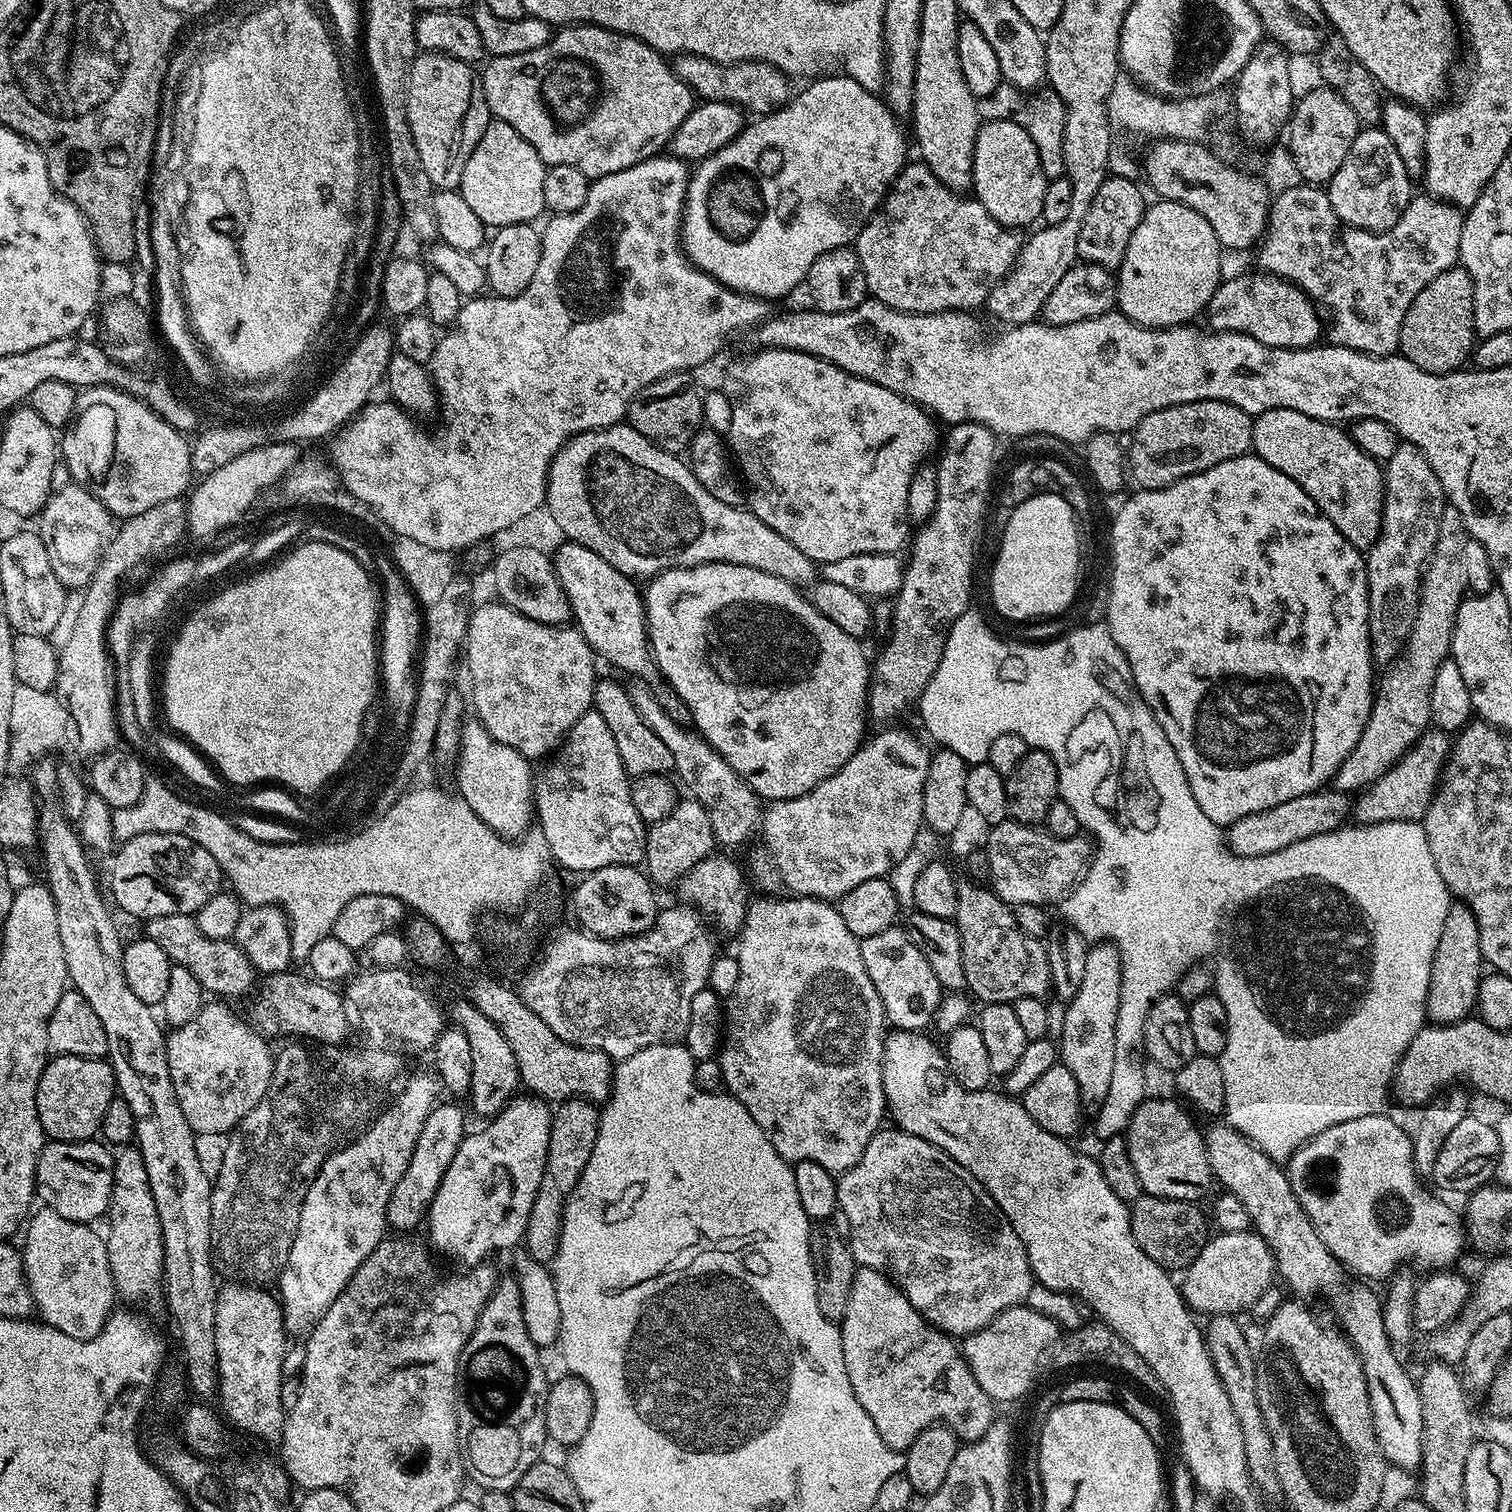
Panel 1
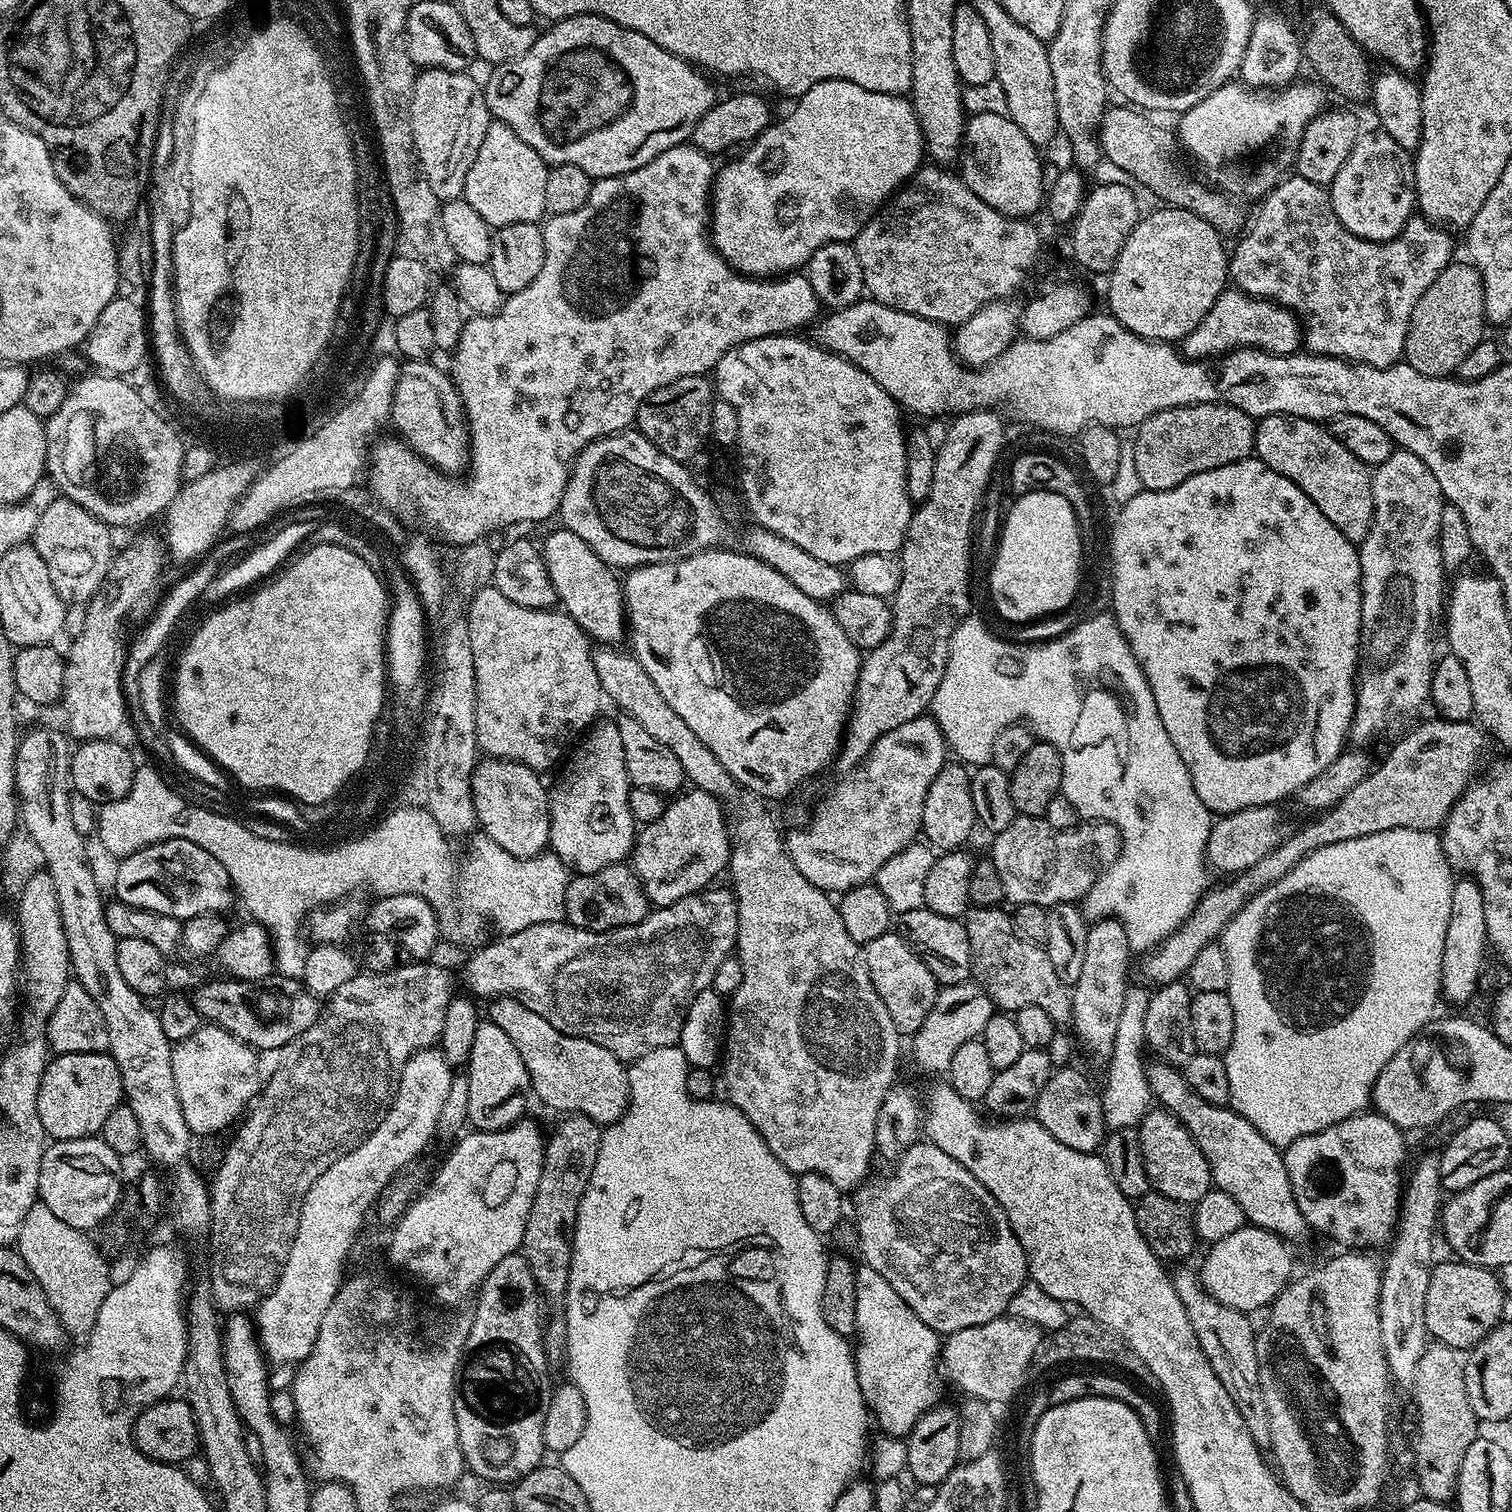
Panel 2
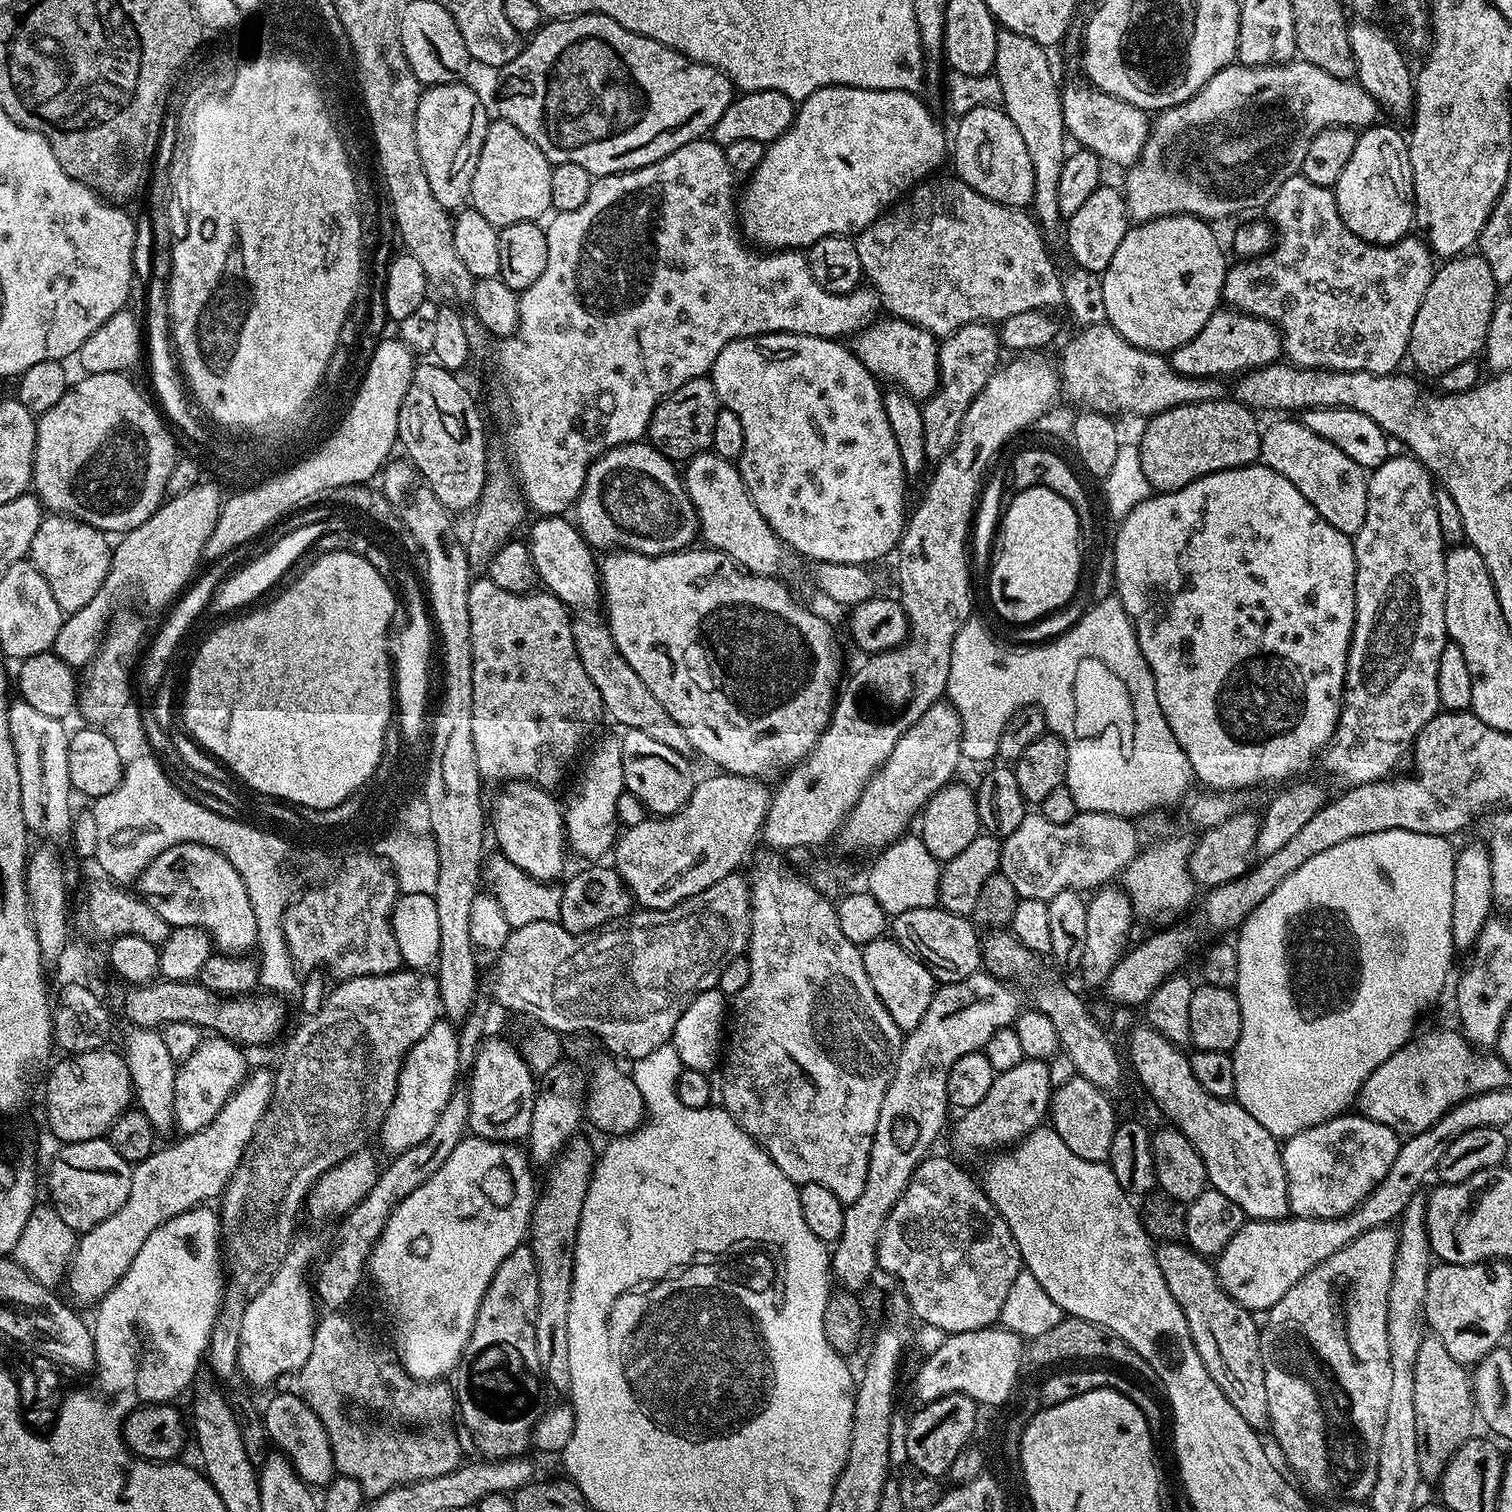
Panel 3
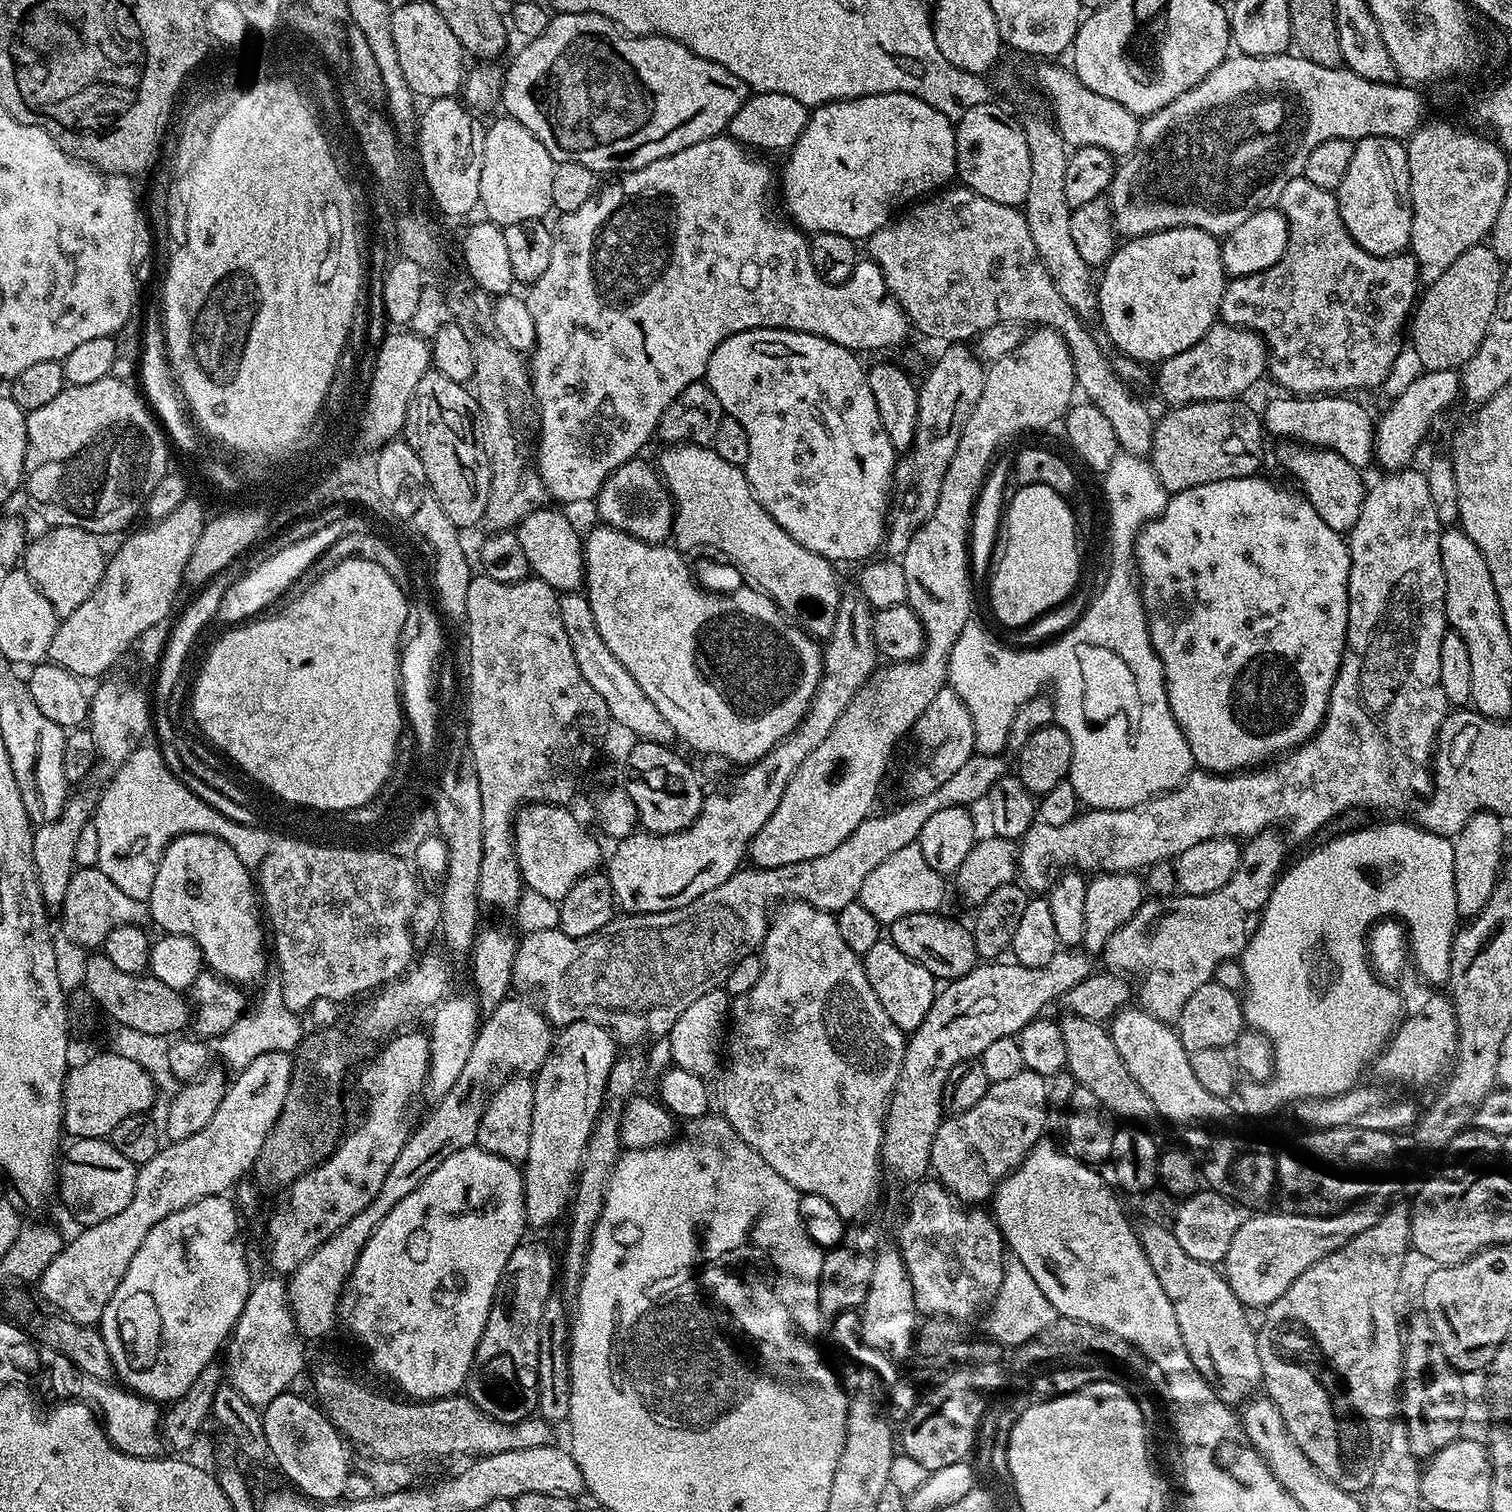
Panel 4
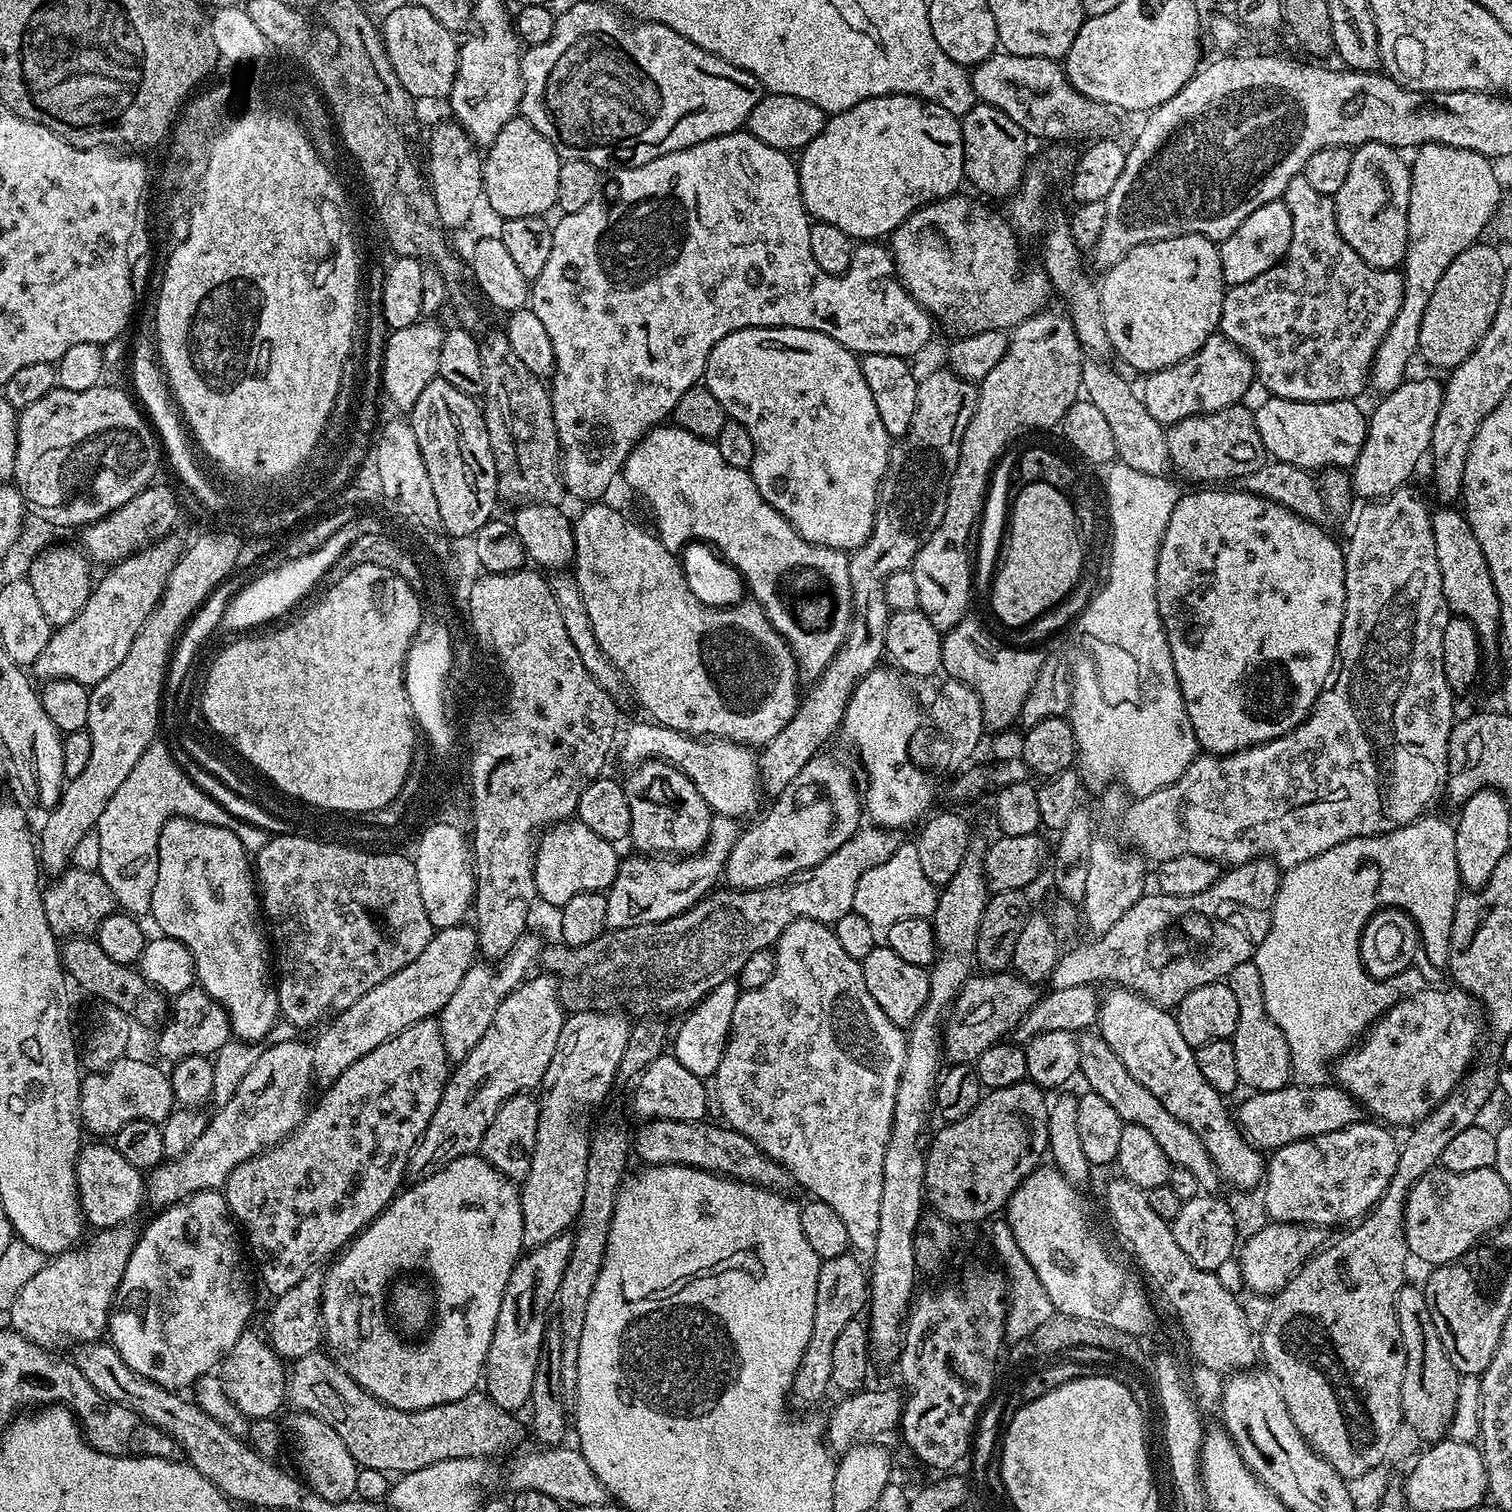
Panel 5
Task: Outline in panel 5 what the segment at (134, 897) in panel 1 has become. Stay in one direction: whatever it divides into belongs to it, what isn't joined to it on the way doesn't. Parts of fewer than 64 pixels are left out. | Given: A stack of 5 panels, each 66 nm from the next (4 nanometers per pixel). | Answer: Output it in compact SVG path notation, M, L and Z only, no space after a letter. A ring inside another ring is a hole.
M181 816L168 820L158 838L158 882L154 882L150 916L156 919L163 935L182 942L186 950L190 950L196 967L196 984L228 1011L232 1036L240 1042L263 1041L278 1022L280 1003L270 967L270 948L262 923L258 884L254 879L250 854L242 842L238 842L230 830L222 830L222 826L210 826Z

